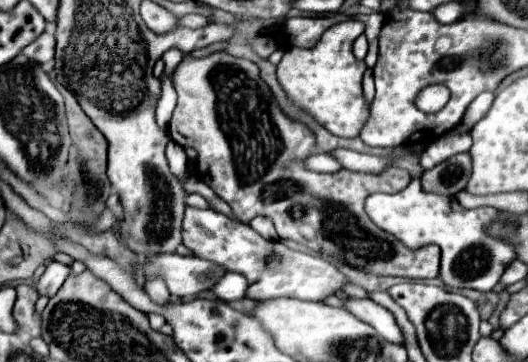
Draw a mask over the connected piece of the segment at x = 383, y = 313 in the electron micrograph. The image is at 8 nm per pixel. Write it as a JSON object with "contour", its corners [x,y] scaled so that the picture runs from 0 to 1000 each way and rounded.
{"contour":[[[659,826],[655,854],[689,892],[705,898],[716,914],[716,925],[727,931],[735,948],[765,953],[765,920],[735,854],[712,843],[701,826]]]}

